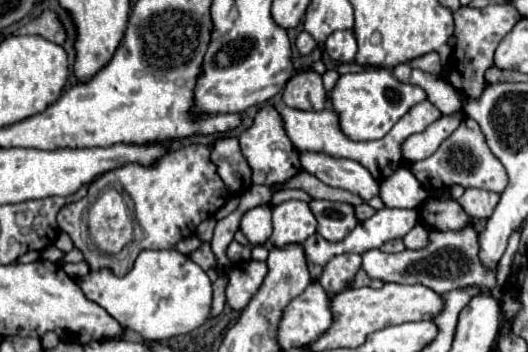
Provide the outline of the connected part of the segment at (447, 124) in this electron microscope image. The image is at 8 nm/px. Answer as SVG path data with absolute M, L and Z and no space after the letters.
M456 114L456 116L442 116L440 120L436 120L434 124L430 124L424 132L420 134L412 134L404 146L402 146L402 154L404 158L410 162L418 162L418 160L424 160L424 158L430 158L440 142L444 142L444 138L448 138L460 124L462 120L462 114Z

